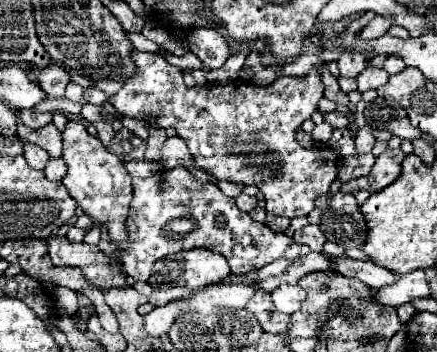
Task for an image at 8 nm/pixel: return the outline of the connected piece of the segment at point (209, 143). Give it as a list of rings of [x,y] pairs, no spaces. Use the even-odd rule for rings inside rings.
[[[135,50],[133,62],[137,64],[137,74],[123,84],[111,98],[111,104],[127,118],[141,120],[149,126],[175,128],[199,168],[219,180],[255,184],[269,200],[267,212],[287,218],[307,216],[313,210],[315,198],[329,192],[331,182],[337,178],[337,164],[325,164],[327,160],[323,156],[317,160],[313,148],[301,148],[297,142],[301,124],[311,118],[323,98],[321,66],[311,68],[305,76],[281,76],[269,86],[237,80],[228,81],[221,88],[213,84],[189,88],[183,82],[181,70],[157,52]],[[247,142],[251,142],[251,152],[231,152],[233,146]]]

